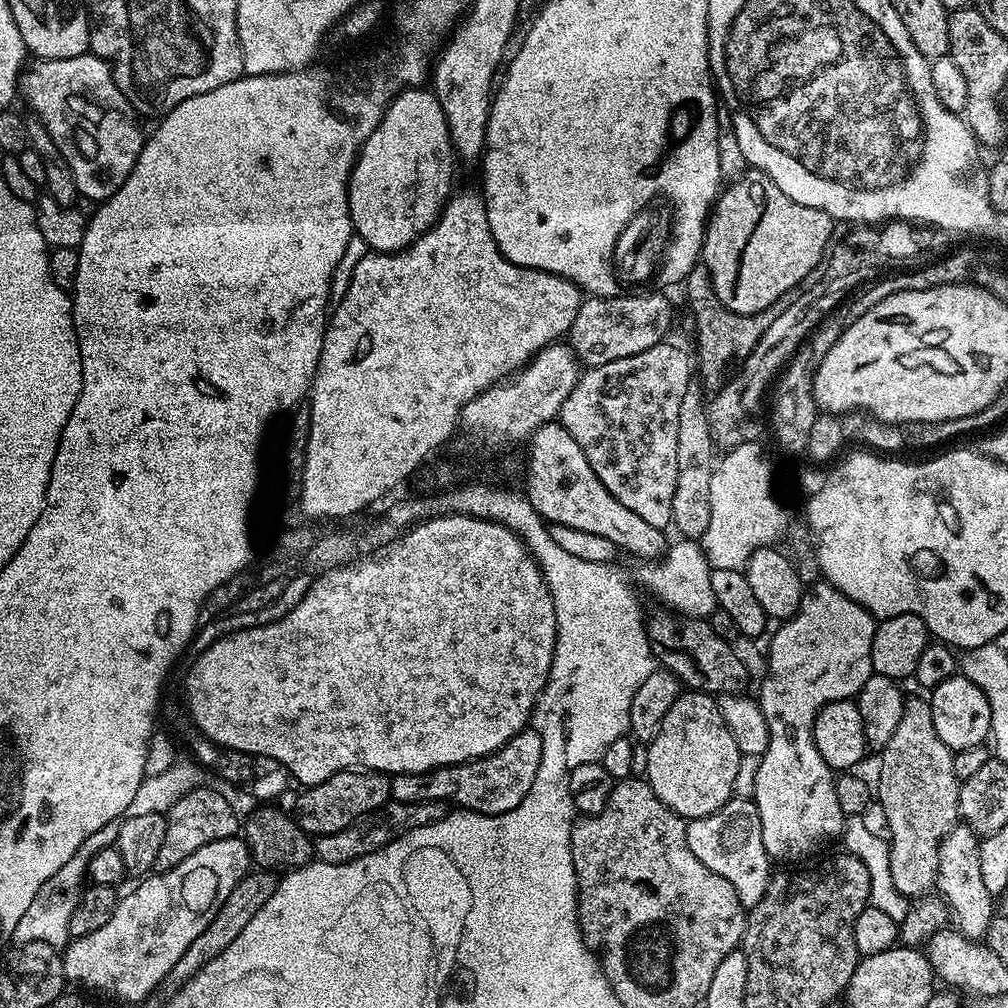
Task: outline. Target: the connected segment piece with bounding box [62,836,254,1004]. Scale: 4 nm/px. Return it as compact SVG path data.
M231 836L178 862L165 872L149 874L133 892L116 901L110 922L86 936L77 936L63 949L64 979L84 988L97 988L108 996L136 1004L144 1000L170 974L170 970L190 950L190 942L214 922L220 907L242 882L254 861L243 839Z

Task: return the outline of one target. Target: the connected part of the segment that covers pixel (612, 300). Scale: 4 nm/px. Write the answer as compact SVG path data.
M607 294L602 296L589 295L587 299L581 303L580 312L576 315L576 320L572 324L572 331L570 333L570 347L577 357L585 365L595 366L598 364L605 364L606 362L618 362L620 358L630 358L632 354L638 354L642 350L650 350L658 343L665 339L664 331L668 328L668 300L664 294L641 294L638 296L609 296Z

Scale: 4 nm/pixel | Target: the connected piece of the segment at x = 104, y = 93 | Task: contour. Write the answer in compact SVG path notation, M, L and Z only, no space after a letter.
M85 54L78 58L65 60L35 61L33 68L25 67L18 76L18 92L30 107L36 111L35 119L43 124L54 146L62 154L62 158L70 166L76 179L76 191L81 197L95 202L103 202L121 188L140 158L144 148L146 132L140 129L141 121L137 112L124 99L122 90L112 77L112 69L105 60L98 56Z

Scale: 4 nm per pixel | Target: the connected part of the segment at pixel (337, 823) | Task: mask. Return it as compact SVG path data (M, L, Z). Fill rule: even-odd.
M348 769L334 774L321 784L305 787L296 800L294 819L303 832L313 838L335 837L337 832L352 826L358 816L383 809L391 799L391 779L385 773Z

